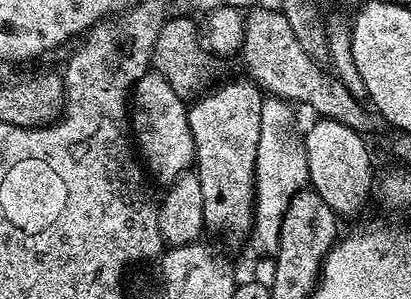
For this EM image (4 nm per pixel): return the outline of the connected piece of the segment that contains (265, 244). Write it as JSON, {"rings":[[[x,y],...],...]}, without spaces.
{"rings":[[[265,97],[262,104],[262,124],[258,132],[256,157],[256,211],[252,214],[252,250],[256,254],[275,255],[280,248],[282,220],[290,200],[309,185],[306,152],[301,137],[292,132],[293,107],[276,97]]]}

